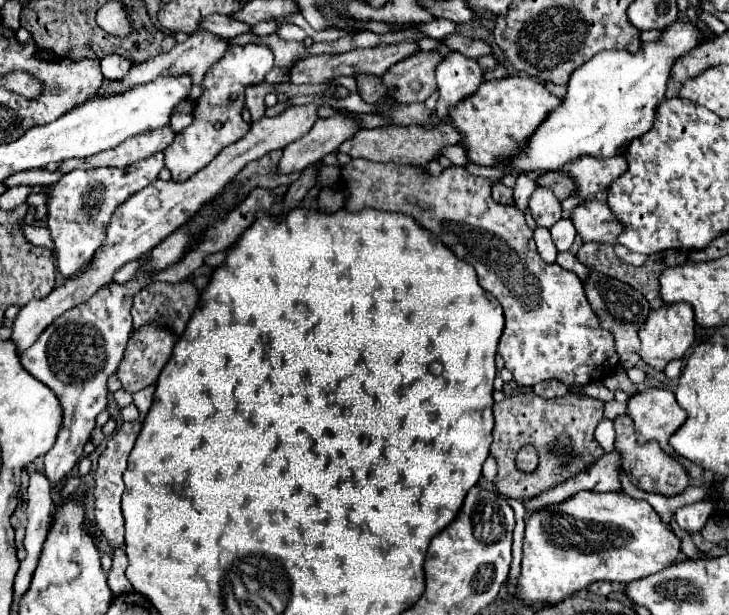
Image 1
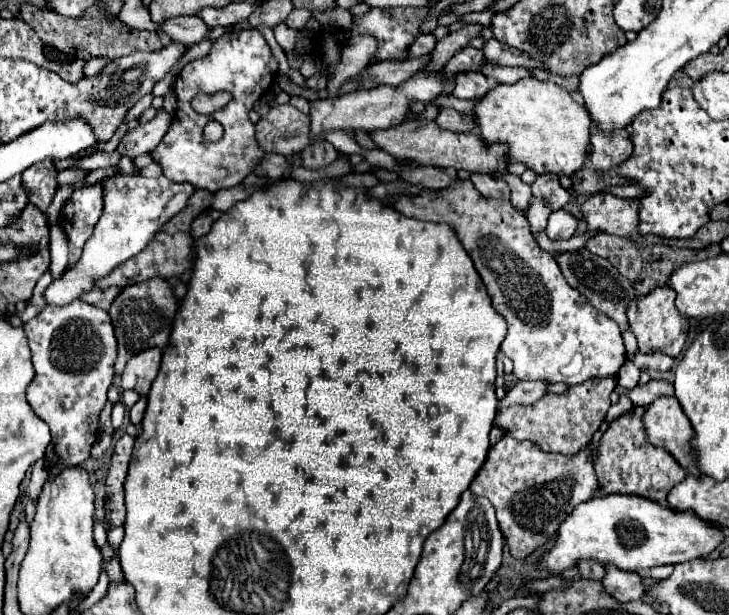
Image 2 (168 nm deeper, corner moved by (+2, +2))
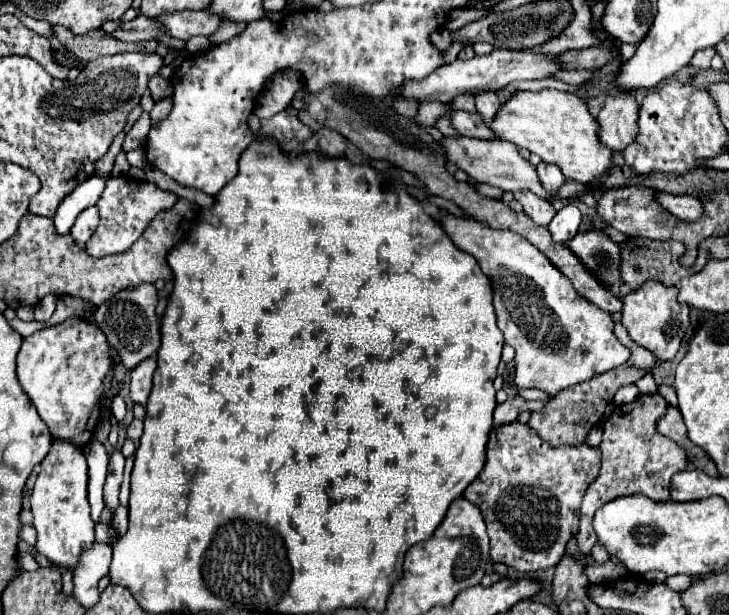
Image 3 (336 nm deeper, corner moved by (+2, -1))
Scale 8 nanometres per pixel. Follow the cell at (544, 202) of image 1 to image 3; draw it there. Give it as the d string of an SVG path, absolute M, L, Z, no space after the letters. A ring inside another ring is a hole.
M540 162L536 170L538 170L538 176L540 176L540 182L542 182L544 190L548 192L548 198L552 200L552 198L556 196L556 192L560 190L560 186L566 182L564 176L560 174L560 168L556 168L556 166L546 166L544 162Z

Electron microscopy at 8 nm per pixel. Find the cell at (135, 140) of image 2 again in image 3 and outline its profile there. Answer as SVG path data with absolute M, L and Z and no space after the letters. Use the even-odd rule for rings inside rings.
M168 96L168 98L160 100L160 102L156 102L156 104L154 104L154 108L152 108L152 112L150 112L152 122L156 124L156 122L164 120L164 118L170 114L170 110L172 110L172 96Z

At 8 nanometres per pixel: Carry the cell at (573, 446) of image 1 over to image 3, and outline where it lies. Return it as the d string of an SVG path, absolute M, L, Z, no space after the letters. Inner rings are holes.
M622 364L614 370L608 370L600 376L594 376L586 382L580 382L576 386L570 386L570 388L564 388L560 390L542 410L538 412L532 412L530 420L528 420L528 426L542 438L546 440L548 444L552 446L562 446L562 444L568 444L568 446L580 446L586 442L586 436L588 432L602 420L604 416L604 410L606 406L612 402L616 390L620 386L626 386L626 384L634 384L638 378L642 378L646 372L632 366L632 364Z

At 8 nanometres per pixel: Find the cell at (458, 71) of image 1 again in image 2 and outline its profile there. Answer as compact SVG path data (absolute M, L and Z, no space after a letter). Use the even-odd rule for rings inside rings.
M460 73L456 75L456 89L454 89L454 97L458 99L480 99L488 93L488 81L484 75L478 73Z

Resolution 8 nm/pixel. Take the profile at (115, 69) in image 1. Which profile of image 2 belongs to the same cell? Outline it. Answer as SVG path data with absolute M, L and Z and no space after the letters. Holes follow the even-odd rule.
M100 57L86 61L86 65L84 65L84 77L98 75L98 73L100 73L100 69L102 69L104 65L106 65L106 61L104 61L104 59L100 59Z

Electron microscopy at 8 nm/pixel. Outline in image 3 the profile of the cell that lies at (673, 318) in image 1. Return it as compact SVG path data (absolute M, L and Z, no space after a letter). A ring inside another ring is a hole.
M648 280L642 290L630 292L628 296L622 298L622 324L626 326L630 338L648 348L650 352L656 354L660 362L672 360L680 348L680 342L686 334L686 328L690 324L688 320L688 306L680 306L676 302L678 290L676 288L666 288L656 280Z

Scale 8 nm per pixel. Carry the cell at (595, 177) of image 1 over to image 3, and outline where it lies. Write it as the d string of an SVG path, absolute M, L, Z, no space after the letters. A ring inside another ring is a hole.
M618 94L606 98L604 108L598 114L598 138L612 152L624 152L628 144L636 140L638 104L632 94Z

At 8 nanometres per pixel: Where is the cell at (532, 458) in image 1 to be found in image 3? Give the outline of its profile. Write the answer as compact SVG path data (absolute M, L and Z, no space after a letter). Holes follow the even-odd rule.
M512 422L490 432L486 446L486 464L480 476L464 490L464 498L480 506L488 536L492 542L490 556L494 562L502 562L520 572L536 572L542 568L556 566L564 554L566 542L576 536L580 520L580 504L584 490L596 478L600 470L600 448L598 446L550 446L544 442L528 424Z

